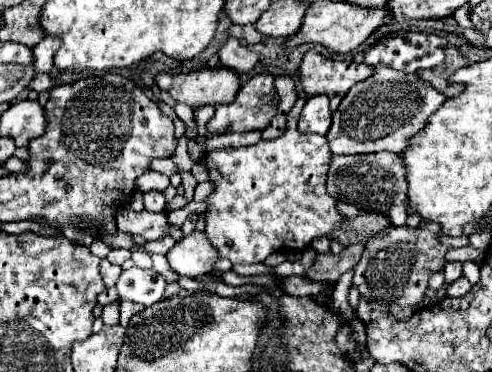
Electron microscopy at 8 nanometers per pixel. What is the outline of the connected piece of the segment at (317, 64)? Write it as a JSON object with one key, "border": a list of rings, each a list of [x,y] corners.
{"border":[[[310,48],[302,58],[298,76],[302,82],[304,96],[310,98],[310,96],[326,94],[330,98],[330,110],[336,112],[346,92],[356,82],[362,82],[364,78],[368,78],[372,70],[374,68],[366,64],[356,64],[350,60],[344,60],[344,62],[330,60]]]}

